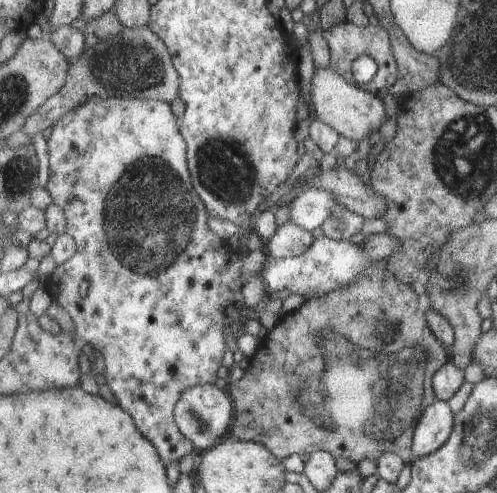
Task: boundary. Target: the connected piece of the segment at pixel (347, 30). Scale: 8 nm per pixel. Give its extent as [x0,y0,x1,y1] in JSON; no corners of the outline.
[324,22,398,95]

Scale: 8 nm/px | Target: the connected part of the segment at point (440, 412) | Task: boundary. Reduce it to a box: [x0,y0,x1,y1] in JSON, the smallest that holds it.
[410,400,453,458]

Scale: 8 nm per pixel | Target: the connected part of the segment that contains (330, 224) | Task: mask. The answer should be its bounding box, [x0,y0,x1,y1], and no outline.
[321,205,364,240]

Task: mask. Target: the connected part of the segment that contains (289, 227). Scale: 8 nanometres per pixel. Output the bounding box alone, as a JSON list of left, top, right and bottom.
[265,221,314,259]

